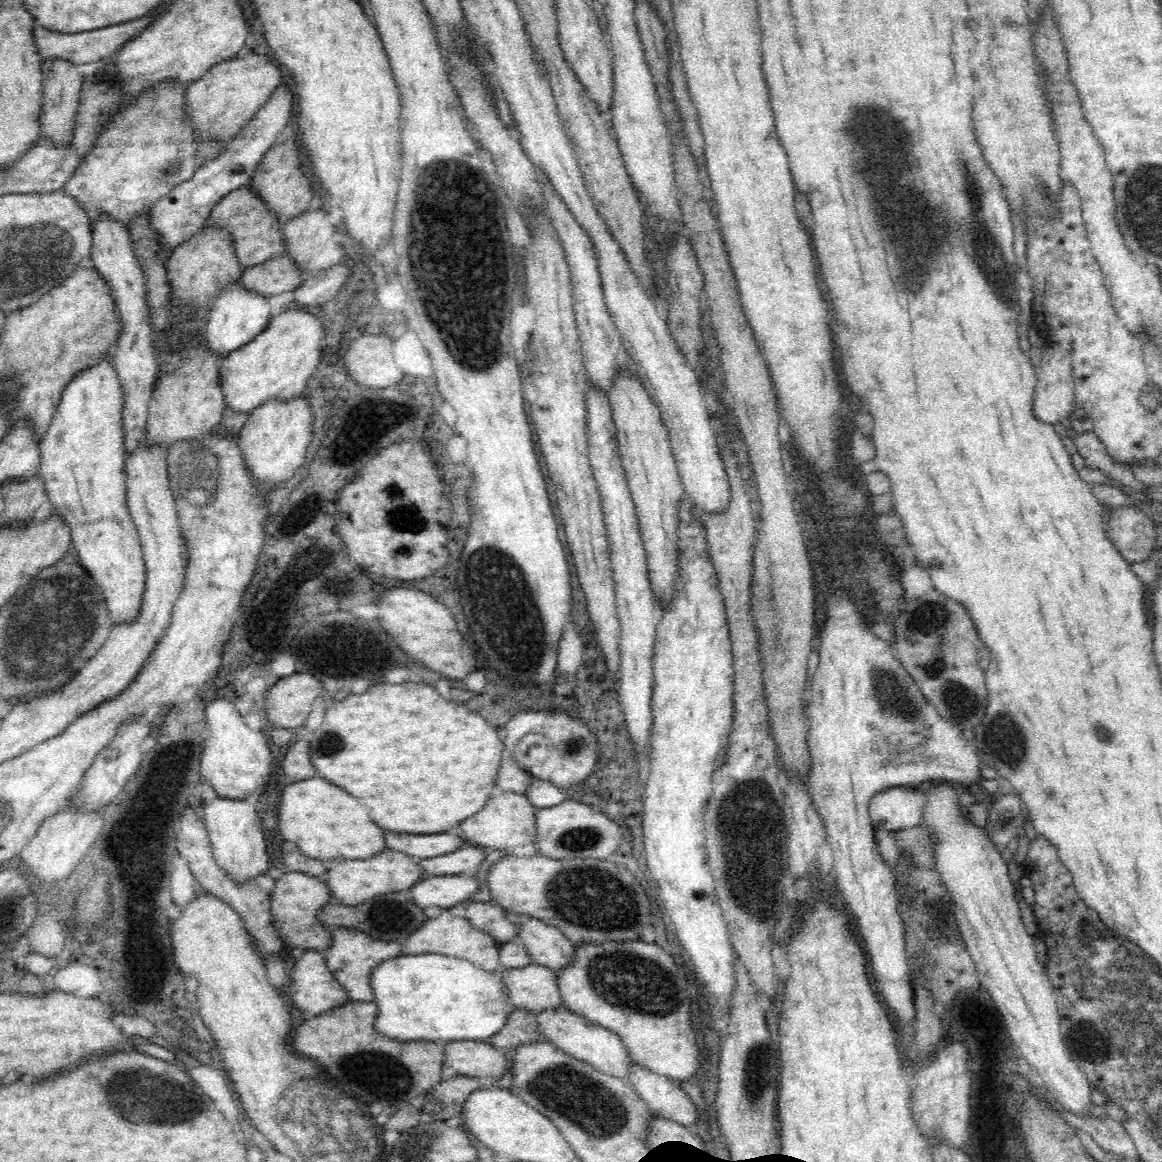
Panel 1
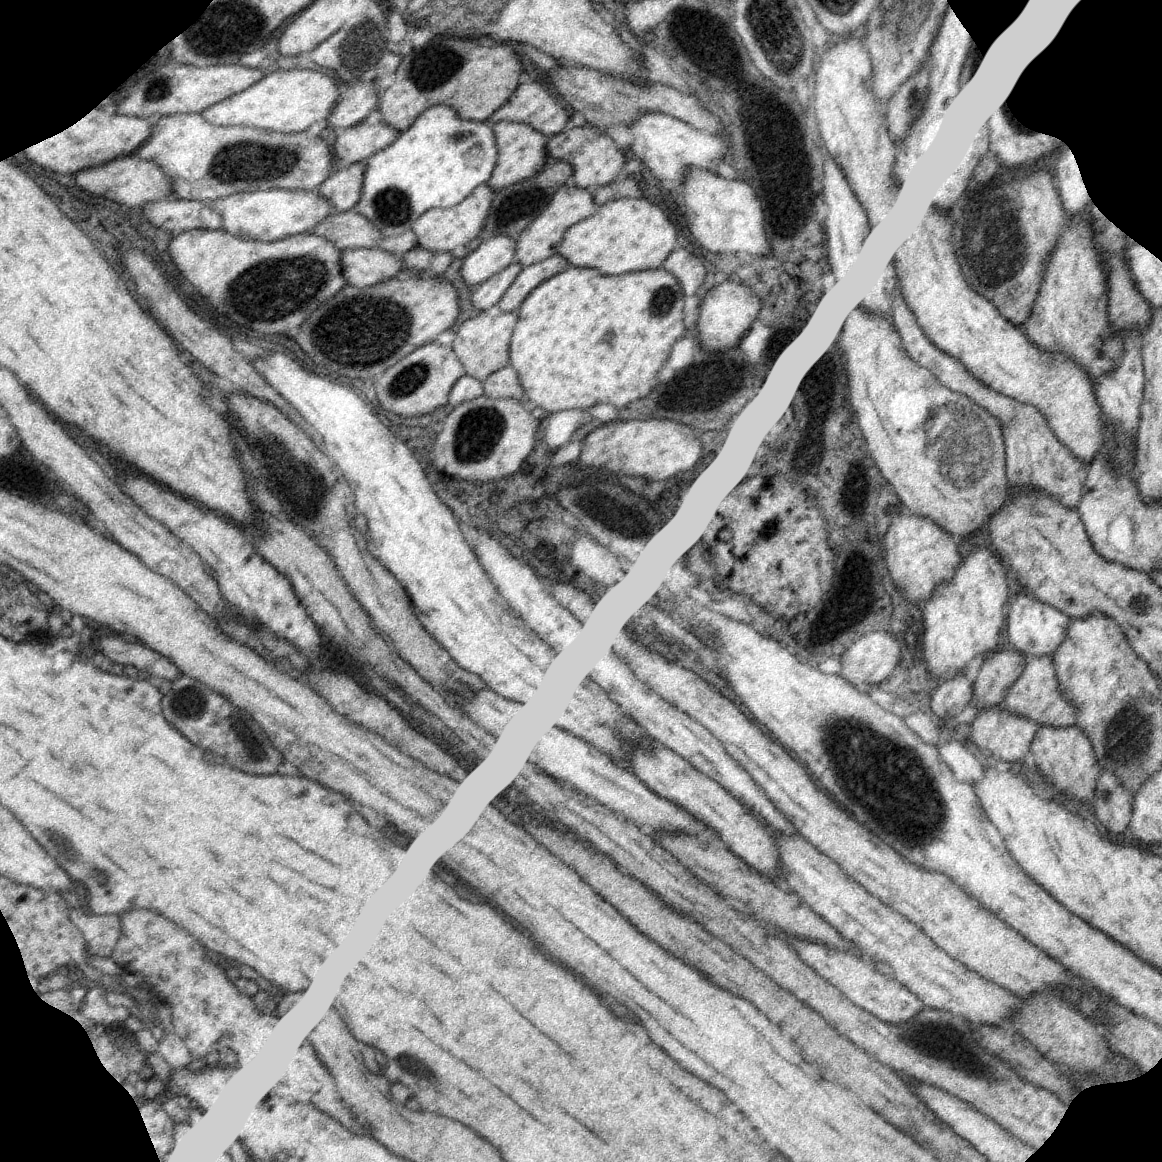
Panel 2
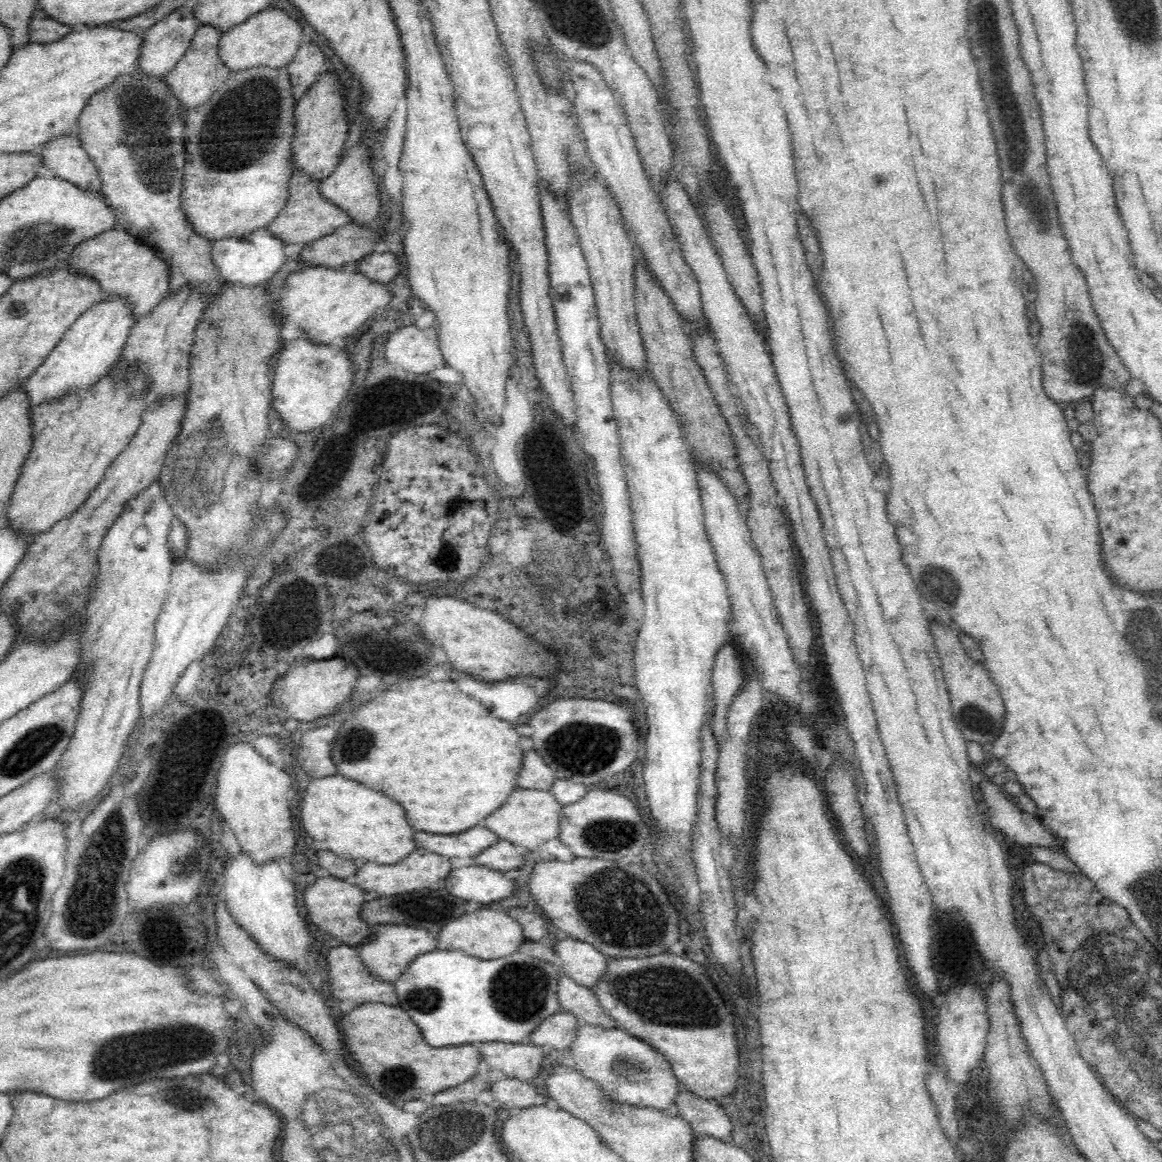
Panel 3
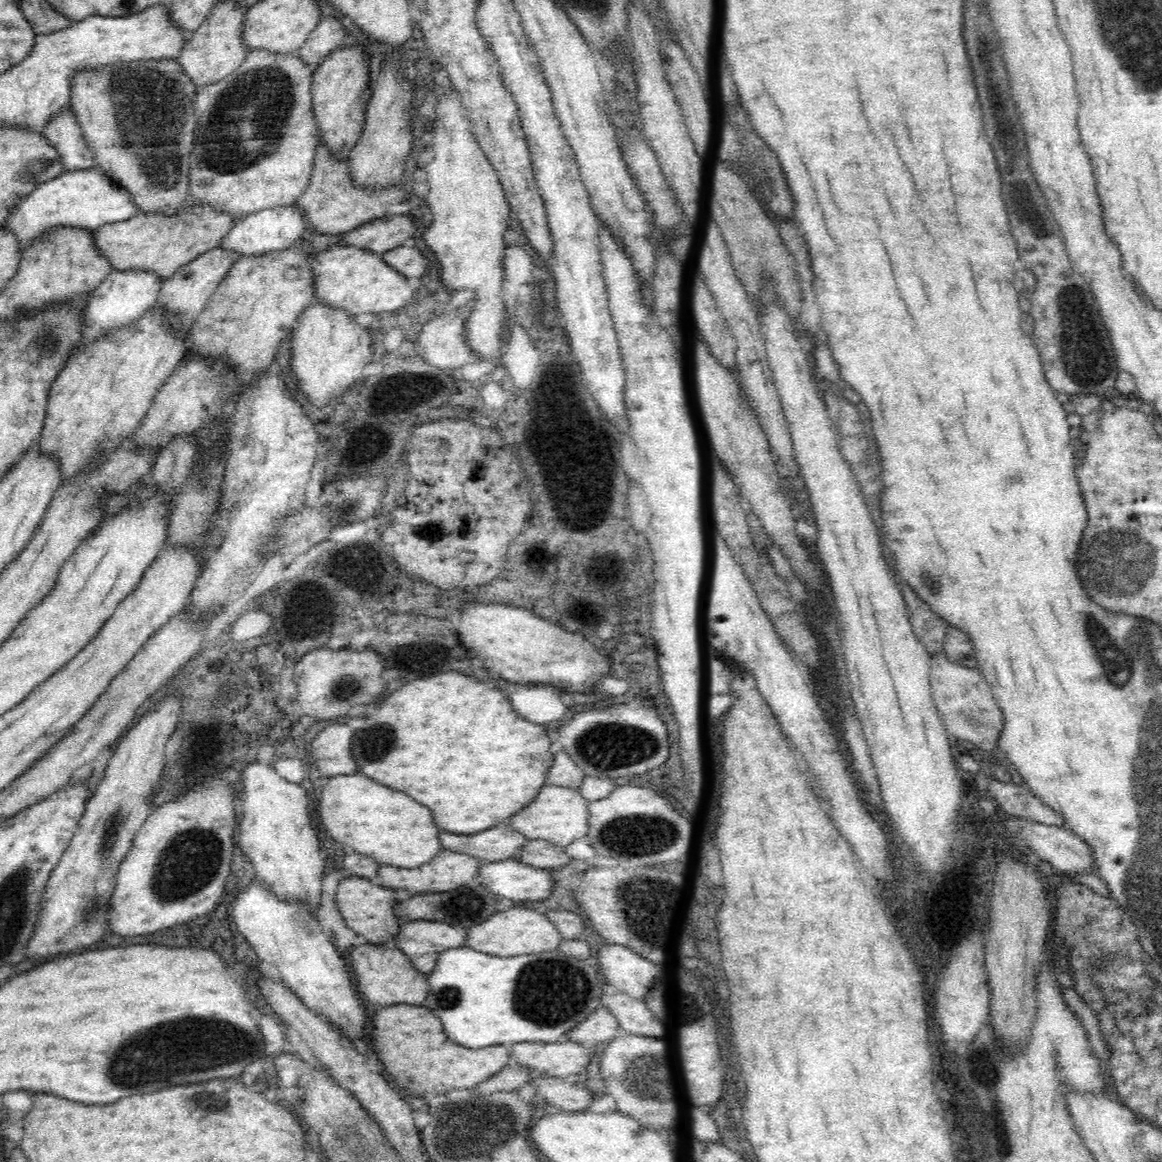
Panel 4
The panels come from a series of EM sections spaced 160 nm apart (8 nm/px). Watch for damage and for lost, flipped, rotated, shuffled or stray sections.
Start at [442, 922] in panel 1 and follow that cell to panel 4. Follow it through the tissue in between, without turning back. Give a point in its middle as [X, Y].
[520, 931]

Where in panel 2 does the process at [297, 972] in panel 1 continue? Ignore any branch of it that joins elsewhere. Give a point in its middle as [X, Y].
[532, 103]

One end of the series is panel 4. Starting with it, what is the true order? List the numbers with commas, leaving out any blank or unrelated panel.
4, 3, 2, 1

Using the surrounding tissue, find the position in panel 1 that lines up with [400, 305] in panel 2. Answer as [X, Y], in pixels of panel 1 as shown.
[560, 903]

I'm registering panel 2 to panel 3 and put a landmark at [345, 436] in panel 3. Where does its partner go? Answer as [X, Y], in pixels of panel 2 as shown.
[864, 563]

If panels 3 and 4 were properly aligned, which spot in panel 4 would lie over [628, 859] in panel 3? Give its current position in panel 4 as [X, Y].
[649, 860]

